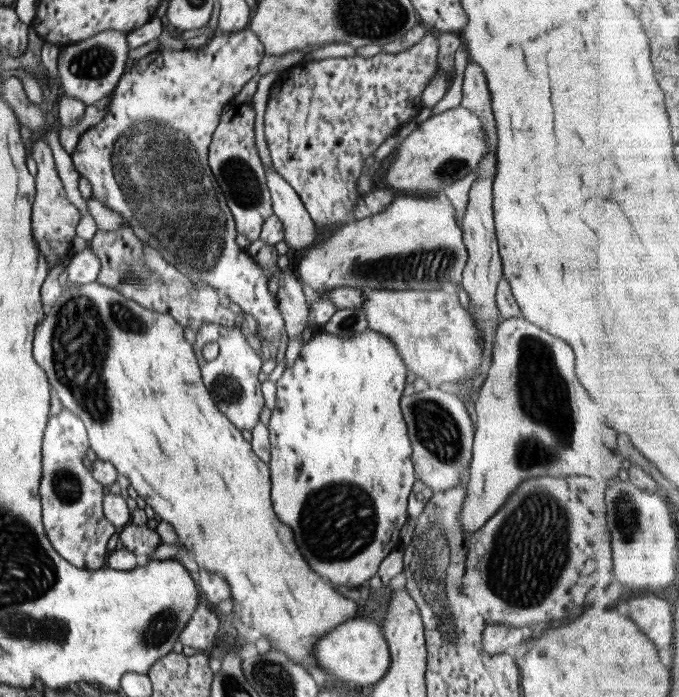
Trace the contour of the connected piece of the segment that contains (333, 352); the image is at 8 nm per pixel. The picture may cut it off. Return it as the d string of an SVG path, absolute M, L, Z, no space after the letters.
M368 328L366 331L346 339L322 331L318 332L307 342L304 341L300 356L294 360L292 366L285 369L282 378L275 383L276 405L274 405L274 409L271 409L272 414L267 426L270 438L269 452L271 454L268 465L270 482L272 482L272 506L280 521L294 530L294 540L298 544L298 550L302 552L302 556L306 558L306 562L312 566L314 572L318 572L322 578L328 578L334 584L358 588L362 582L370 580L372 576L377 574L378 566L392 550L403 546L400 529L408 522L409 515L406 511L408 496L410 496L412 485L416 482L414 462L412 462L411 456L413 449L411 448L402 408L400 408L400 399L406 385L408 368L402 362L402 358L393 343L383 334L376 333Z

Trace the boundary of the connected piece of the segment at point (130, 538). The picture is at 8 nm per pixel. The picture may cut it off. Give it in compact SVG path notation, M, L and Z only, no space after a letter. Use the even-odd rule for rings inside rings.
M126 523L124 528L119 530L120 542L122 546L133 552L135 556L146 554L150 558L151 553L155 552L162 540L156 530L144 525L133 525Z

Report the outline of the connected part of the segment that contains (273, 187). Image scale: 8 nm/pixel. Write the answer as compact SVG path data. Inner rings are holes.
M265 168L272 208L284 227L284 240L294 249L308 248L316 240L316 225L296 191L272 168Z

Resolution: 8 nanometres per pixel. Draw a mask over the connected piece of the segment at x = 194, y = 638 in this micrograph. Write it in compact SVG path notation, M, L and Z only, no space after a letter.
M203 601L198 603L198 606L194 609L192 617L188 619L188 623L184 626L178 640L184 646L202 650L213 646L218 630L218 617L210 611L210 605Z

